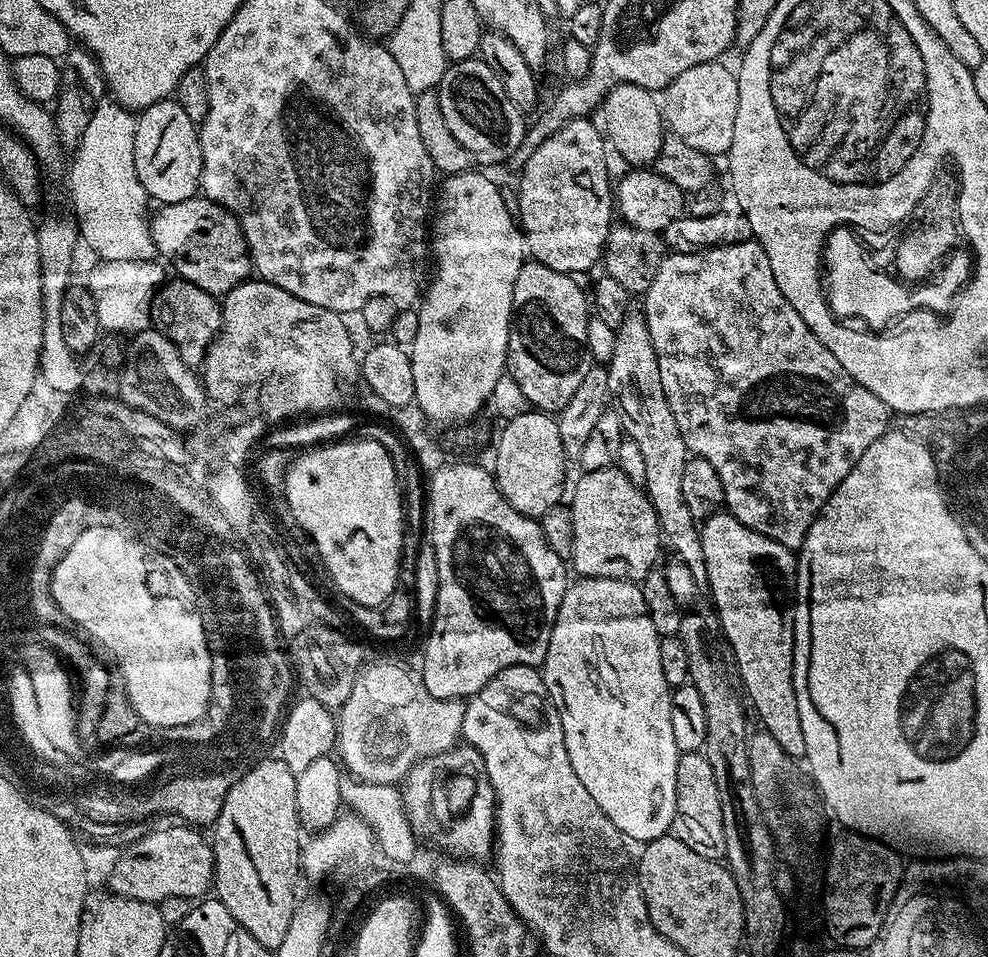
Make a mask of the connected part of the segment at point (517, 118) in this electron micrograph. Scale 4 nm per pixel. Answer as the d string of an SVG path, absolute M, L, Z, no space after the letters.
M473 58L449 63L438 85L438 95L442 118L446 118L450 134L466 146L477 165L500 164L519 150L524 140L525 113L510 102L506 90L502 90L502 82L498 82L494 70L484 60Z

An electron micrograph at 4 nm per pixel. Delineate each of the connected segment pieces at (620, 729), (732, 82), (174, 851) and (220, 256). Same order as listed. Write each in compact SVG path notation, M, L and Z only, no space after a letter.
M589 576L569 583L562 598L562 606L558 606L558 618L550 634L550 646L546 650L546 658L542 665L544 691L550 704L557 708L561 716L562 732L565 734L566 752L570 763L584 785L585 797L609 820L608 824L620 831L621 836L629 841L647 842L665 835L673 827L676 819L676 779L678 778L678 758L680 751L674 746L674 730L670 727L670 698L672 689L668 687L666 677L662 675L662 654L660 653L660 637L654 630L654 622L650 622L650 614L646 610L646 602L640 593L639 583L631 580L611 580Z
M724 62L699 64L690 66L690 70L682 70L674 82L670 82L662 96L663 121L671 135L682 138L686 146L694 146L694 150L702 150L713 158L723 157L730 150L734 138L734 118L738 118L738 82L736 72L728 69Z
M156 832L147 838L139 835L127 845L124 851L117 855L116 861L112 864L112 869L108 872L107 891L115 896L125 896L138 902L159 905L161 900L166 898L186 898L195 901L203 897L204 892L213 887L214 873L212 871L212 845L206 839L205 833L194 834L192 832Z
M195 195L186 202L157 207L150 219L156 251L176 267L175 275L179 279L194 282L194 286L213 294L229 292L249 279L248 243L235 216L221 204Z

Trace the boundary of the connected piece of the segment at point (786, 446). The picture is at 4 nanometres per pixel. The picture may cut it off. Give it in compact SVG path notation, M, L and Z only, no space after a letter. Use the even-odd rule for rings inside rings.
M755 239L736 245L722 245L708 248L698 253L672 252L665 255L662 266L658 266L658 275L650 282L650 290L642 293L644 309L642 315L650 330L650 342L654 342L654 354L658 358L658 374L662 374L662 390L666 390L666 402L670 402L670 410L674 410L674 422L678 422L678 430L682 430L682 438L686 442L689 453L693 457L708 459L718 472L724 491L724 505L742 526L750 526L758 534L766 534L774 542L793 550L799 550L816 515L822 506L834 494L834 490L854 470L858 458L866 454L873 442L878 442L884 433L889 431L888 416L890 409L884 405L866 386L862 386L834 358L824 341L819 340L802 322L802 314L786 302L786 294L778 290L778 282L774 282L774 270L770 270L770 258L766 258L766 250L756 243Z

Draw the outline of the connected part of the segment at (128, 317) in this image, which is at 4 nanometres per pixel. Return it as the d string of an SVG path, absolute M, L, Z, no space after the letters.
M153 260L97 261L89 272L86 287L94 298L96 314L103 331L128 336L142 332L151 325L152 302L156 291L165 283L163 268Z

